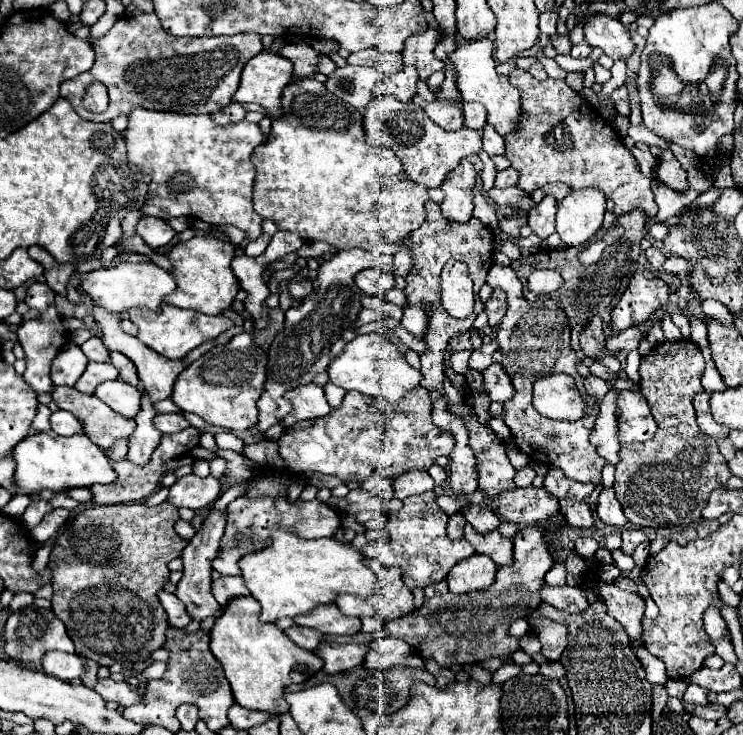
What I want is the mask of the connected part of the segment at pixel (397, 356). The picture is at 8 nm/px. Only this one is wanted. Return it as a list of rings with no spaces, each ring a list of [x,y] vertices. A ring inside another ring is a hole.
[[[379,333],[357,335],[353,341],[349,341],[343,353],[331,363],[329,377],[333,385],[339,385],[347,391],[355,389],[363,395],[383,397],[387,401],[399,401],[401,397],[405,397],[405,393],[421,383],[421,371],[413,369],[405,361],[405,355],[397,349],[397,345]]]

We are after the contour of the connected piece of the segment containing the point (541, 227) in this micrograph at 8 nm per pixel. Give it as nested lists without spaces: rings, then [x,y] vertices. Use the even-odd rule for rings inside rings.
[[[545,197],[539,205],[535,205],[529,211],[529,227],[537,237],[547,239],[549,235],[555,233],[555,213],[557,213],[555,197]]]

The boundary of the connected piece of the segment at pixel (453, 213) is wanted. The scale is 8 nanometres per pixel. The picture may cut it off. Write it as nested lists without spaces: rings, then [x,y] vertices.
[[[467,159],[461,161],[443,181],[441,189],[445,193],[445,201],[441,203],[441,209],[449,221],[465,223],[471,219],[475,181],[477,181],[477,173]]]

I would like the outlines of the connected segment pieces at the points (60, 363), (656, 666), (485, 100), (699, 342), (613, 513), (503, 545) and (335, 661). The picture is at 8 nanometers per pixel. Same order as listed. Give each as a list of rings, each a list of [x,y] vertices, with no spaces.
[[[69,343],[65,349],[59,351],[51,365],[51,379],[55,385],[75,385],[77,379],[83,375],[89,359],[79,349],[79,345]]]
[[[631,639],[631,645],[633,645],[633,651],[635,651],[637,659],[641,661],[641,665],[643,665],[643,669],[645,669],[647,681],[649,681],[651,685],[665,685],[665,683],[669,681],[669,677],[667,677],[667,673],[665,673],[663,661],[657,659],[657,657],[653,657],[653,655],[645,649],[643,641]]]
[[[487,37],[477,41],[463,41],[463,45],[449,55],[449,61],[457,69],[457,87],[461,91],[463,101],[479,101],[481,105],[485,105],[487,123],[493,125],[501,137],[517,131],[519,119],[523,115],[521,93],[509,83],[507,77],[497,75],[495,59],[493,59],[493,41]]]
[[[691,319],[691,341],[699,349],[705,349],[707,347],[707,325],[705,325],[705,321]]]
[[[603,487],[601,489],[601,495],[599,495],[599,503],[597,503],[597,515],[603,523],[611,525],[611,527],[625,527],[627,523],[627,517],[623,515],[623,509],[621,509],[621,503],[617,501],[613,489],[607,489]]]
[[[469,523],[465,525],[465,539],[475,545],[477,553],[489,555],[499,567],[509,565],[513,561],[513,543],[511,539],[503,537],[499,529],[493,529],[493,533],[477,533]]]
[[[321,643],[315,649],[315,655],[321,657],[325,663],[323,671],[329,675],[335,675],[335,673],[341,673],[341,671],[361,665],[367,651],[369,651],[369,645],[359,645],[359,643],[349,643],[349,645]]]

